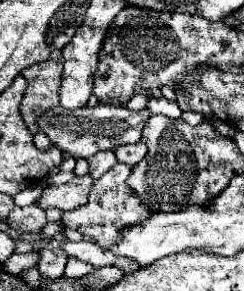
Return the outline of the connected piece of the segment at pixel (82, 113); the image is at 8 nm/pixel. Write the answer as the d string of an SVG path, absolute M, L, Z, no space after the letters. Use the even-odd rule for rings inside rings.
M58 105L40 115L38 127L42 133L46 133L50 137L54 147L66 151L74 159L78 159L78 157L88 159L90 155L96 155L98 151L114 151L120 145L138 143L142 139L142 127L150 119L150 115L152 115L150 109L130 111L128 107L118 107L118 105L80 107L76 111L70 111L70 109L64 109Z

